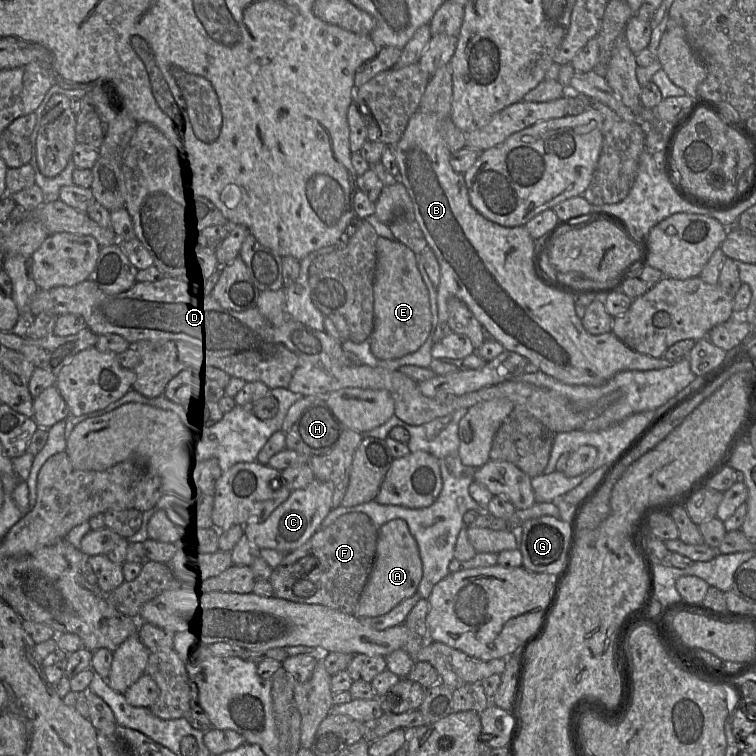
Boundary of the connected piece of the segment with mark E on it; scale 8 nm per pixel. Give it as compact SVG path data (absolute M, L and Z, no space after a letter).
M378 237L373 282L374 326L369 336L372 353L379 359L398 359L417 351L429 338L433 315L429 292L417 268L416 253L397 240Z

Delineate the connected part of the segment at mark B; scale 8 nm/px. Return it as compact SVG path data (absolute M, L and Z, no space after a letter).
M418 110L409 119L406 129L403 132L399 141L394 146L389 147L393 152L395 161L399 169L399 180L397 182L403 184L406 188L412 202L412 210L415 220L417 221L426 239L427 246L434 253L440 267L440 280L439 284L436 286L437 312L440 323L446 323L448 325L448 300L451 297L456 297L467 305L475 318L480 322L482 327L487 330L487 332L489 333L489 337L495 339L500 344L502 344L505 350L513 351L520 354L521 356L528 359L528 361L530 362L530 366L535 366L547 375L550 375L555 379L569 385L601 386L621 371L656 370L670 367L674 363L666 360L663 357L655 358L634 351L626 344L624 344L614 333L612 333L612 331L600 335L593 335L584 328L581 319L577 316L575 311L576 304L574 296L578 295L549 283L543 277L540 269L540 261L536 260L535 240L531 237L525 227L503 227L484 218L471 205L464 176L458 172L455 172L451 167L450 159L452 154L443 137L442 123L435 114L424 113Z

